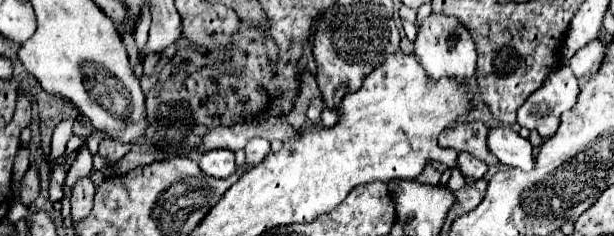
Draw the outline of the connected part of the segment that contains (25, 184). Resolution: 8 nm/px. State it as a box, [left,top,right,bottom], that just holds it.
[20,171,40,207]

